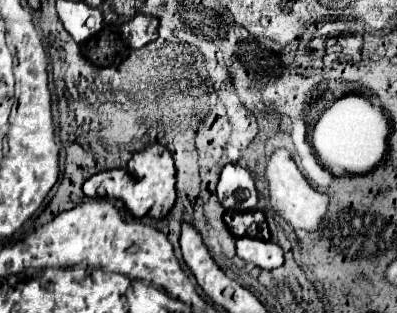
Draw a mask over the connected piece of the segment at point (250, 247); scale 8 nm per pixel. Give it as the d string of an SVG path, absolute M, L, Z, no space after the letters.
M247 236L237 238L237 256L265 270L273 270L283 264L283 250L279 244Z

